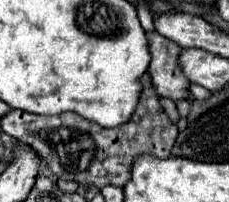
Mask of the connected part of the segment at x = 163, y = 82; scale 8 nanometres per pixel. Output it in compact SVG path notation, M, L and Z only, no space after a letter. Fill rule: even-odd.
M147 31L147 41L151 53L149 75L155 91L161 97L169 97L173 101L185 99L189 93L189 79L181 75L181 69L177 65L181 47L175 41L159 35L157 31Z

